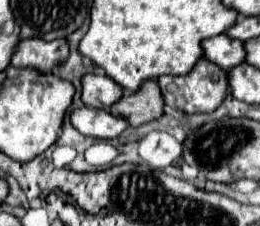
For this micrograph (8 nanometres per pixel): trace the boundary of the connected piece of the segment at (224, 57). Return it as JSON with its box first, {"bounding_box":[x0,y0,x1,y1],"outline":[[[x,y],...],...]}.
{"bounding_box":[202,34,244,72],"outline":[[[218,34],[214,38],[202,40],[202,50],[208,60],[218,64],[224,72],[234,68],[234,64],[244,62],[244,44],[240,40],[232,40],[226,34]]]}

